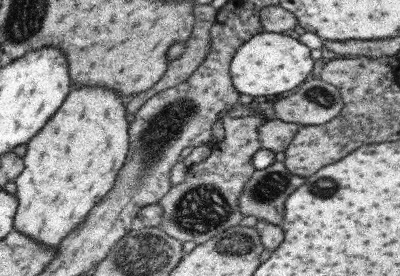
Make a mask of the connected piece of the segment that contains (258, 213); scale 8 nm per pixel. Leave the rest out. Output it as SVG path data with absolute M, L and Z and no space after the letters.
M275 162L265 169L255 170L239 195L239 211L247 217L255 217L258 221L268 221L277 225L283 219L283 205L289 193L303 185L305 180L303 176L293 175L285 168L284 162Z

